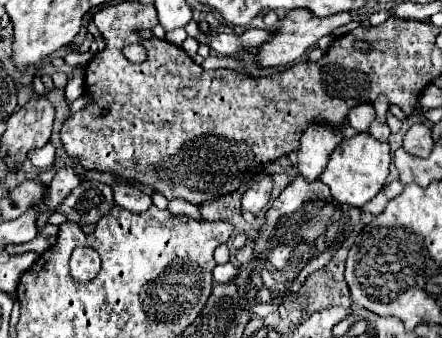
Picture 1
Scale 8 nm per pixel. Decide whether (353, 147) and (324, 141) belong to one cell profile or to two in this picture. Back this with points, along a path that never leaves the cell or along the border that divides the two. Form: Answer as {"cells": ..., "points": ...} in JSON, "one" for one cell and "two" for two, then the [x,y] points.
{"cells":"two","points":[[320,179],[322,172],[326,169],[328,160],[330,159],[332,152],[336,148],[338,148],[338,146],[345,139]]}

